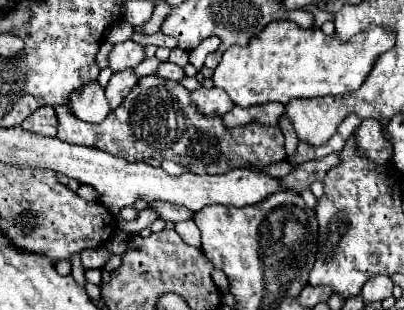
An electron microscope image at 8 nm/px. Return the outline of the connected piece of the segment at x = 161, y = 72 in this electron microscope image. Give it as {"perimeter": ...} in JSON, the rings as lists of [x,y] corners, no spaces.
{"perimeter":[[[163,62],[155,76],[161,76],[161,78],[167,78],[167,80],[181,80],[183,78],[183,68],[177,66],[177,64],[171,64],[171,62]]]}

